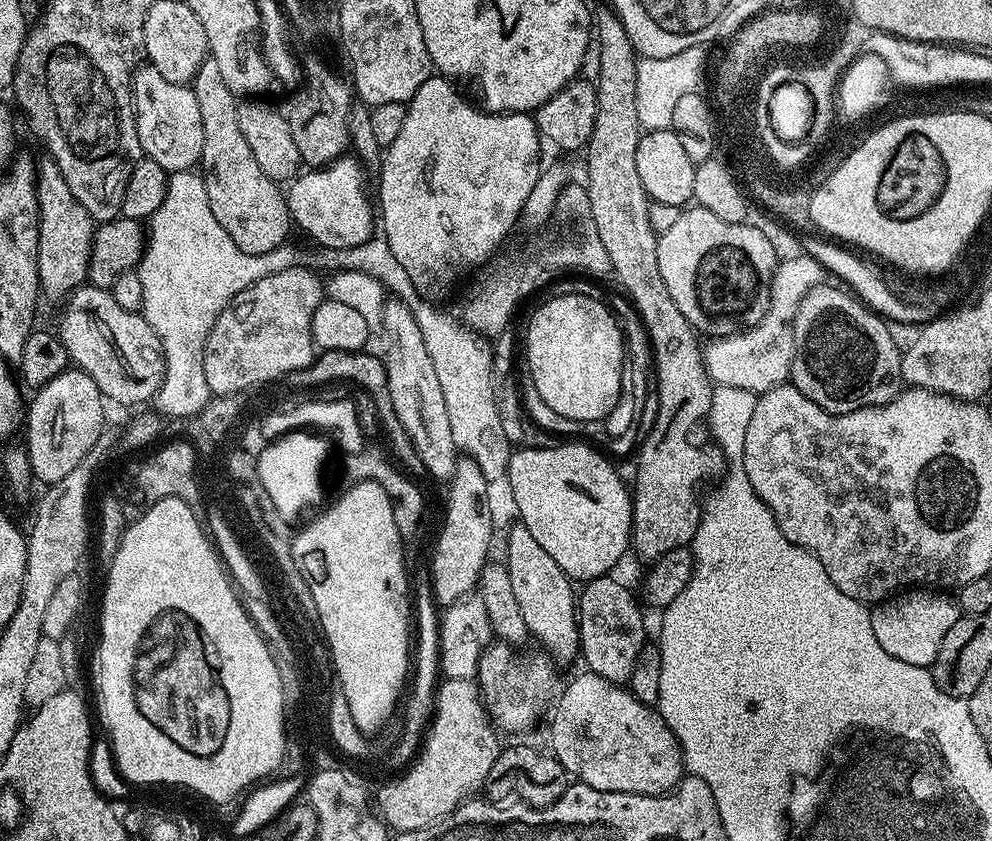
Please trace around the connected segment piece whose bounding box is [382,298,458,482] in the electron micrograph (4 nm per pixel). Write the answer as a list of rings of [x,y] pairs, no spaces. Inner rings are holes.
[[[395,298],[385,299],[383,326],[385,334],[388,335],[389,348],[388,353],[383,353],[382,359],[390,386],[390,402],[394,402],[394,414],[398,414],[402,430],[410,434],[410,442],[420,459],[420,468],[444,480],[443,482],[451,481],[456,469],[458,449],[451,433],[441,383],[434,374],[433,363],[426,352],[415,315],[402,301]]]

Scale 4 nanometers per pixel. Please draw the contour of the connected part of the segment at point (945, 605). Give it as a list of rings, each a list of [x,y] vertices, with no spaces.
[[[916,586],[911,590],[901,590],[889,596],[887,600],[879,601],[871,609],[874,638],[878,638],[878,646],[882,646],[882,650],[886,650],[886,654],[898,658],[898,662],[928,668],[936,660],[938,650],[942,646],[942,638],[946,638],[946,630],[950,630],[950,626],[954,626],[954,622],[962,615],[957,601],[953,597],[951,600],[948,596],[951,595],[940,590],[933,590],[928,586]]]

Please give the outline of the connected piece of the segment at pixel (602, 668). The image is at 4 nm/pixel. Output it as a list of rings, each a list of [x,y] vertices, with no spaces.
[[[609,574],[606,576],[599,576],[598,578],[594,578],[593,580],[587,581],[583,585],[584,589],[579,589],[578,592],[578,619],[580,622],[580,656],[582,660],[585,660],[587,671],[593,672],[596,675],[601,675],[602,678],[606,678],[610,683],[618,684],[618,685],[627,685],[631,678],[631,674],[634,673],[635,663],[638,662],[638,656],[642,654],[643,648],[646,645],[646,639],[644,639],[644,616],[640,613],[641,605],[638,603],[636,605],[636,600],[632,597],[632,592],[627,588],[626,585],[623,584],[620,580],[615,580],[615,575]]]

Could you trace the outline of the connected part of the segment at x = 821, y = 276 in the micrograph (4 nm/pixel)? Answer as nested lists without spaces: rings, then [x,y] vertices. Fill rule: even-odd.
[[[798,254],[789,260],[781,259],[776,265],[776,273],[772,275],[770,306],[762,322],[743,332],[735,332],[733,336],[709,339],[703,345],[704,365],[713,385],[734,386],[738,390],[750,390],[759,394],[789,383],[796,349],[792,333],[794,314],[809,290],[825,283],[825,280],[824,267],[810,256]]]

